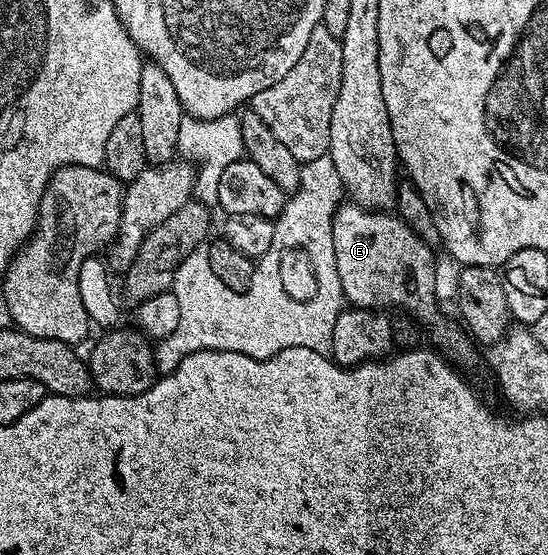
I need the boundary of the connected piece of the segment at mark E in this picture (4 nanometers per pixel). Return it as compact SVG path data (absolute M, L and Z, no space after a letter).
M353 202L343 203L334 215L332 238L335 240L336 267L342 279L342 294L353 307L404 310L405 315L413 316L419 325L428 329L429 343L451 364L462 370L473 366L479 349L470 333L457 319L449 320L438 313L435 249L424 243L397 214L361 208Z

